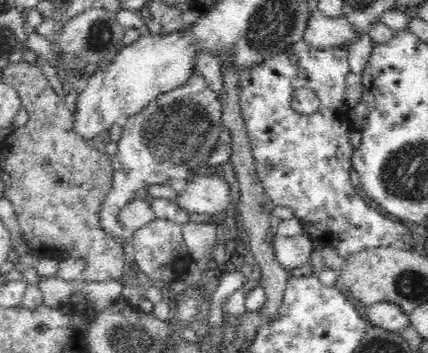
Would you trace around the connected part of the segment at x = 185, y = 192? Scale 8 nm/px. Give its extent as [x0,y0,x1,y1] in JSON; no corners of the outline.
[174,176,231,214]

